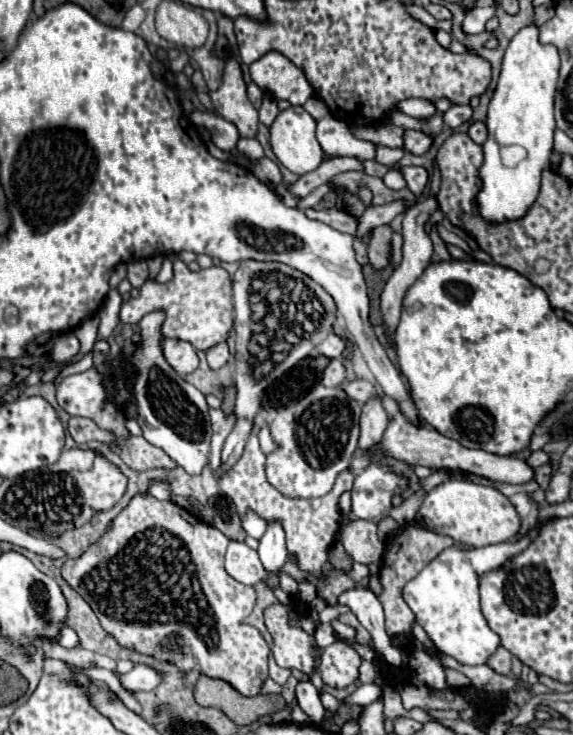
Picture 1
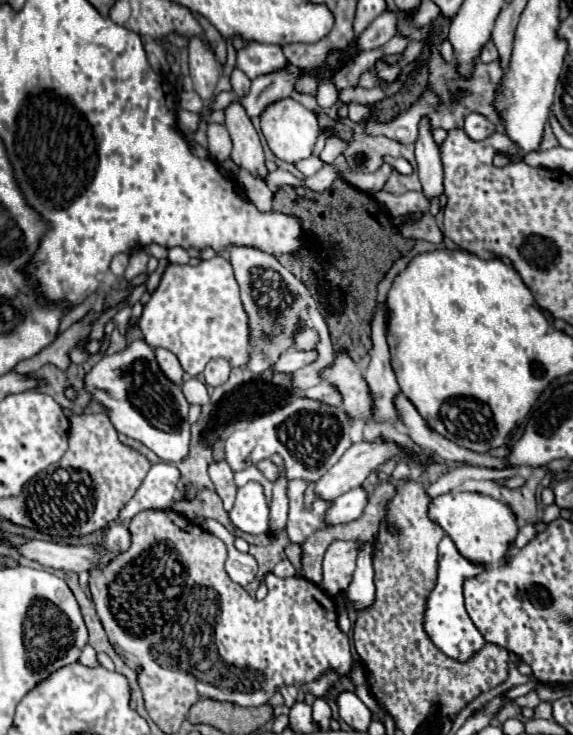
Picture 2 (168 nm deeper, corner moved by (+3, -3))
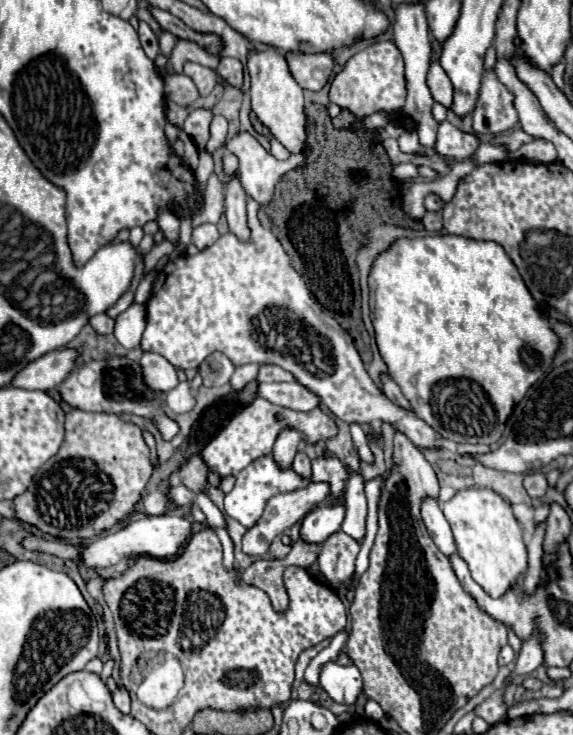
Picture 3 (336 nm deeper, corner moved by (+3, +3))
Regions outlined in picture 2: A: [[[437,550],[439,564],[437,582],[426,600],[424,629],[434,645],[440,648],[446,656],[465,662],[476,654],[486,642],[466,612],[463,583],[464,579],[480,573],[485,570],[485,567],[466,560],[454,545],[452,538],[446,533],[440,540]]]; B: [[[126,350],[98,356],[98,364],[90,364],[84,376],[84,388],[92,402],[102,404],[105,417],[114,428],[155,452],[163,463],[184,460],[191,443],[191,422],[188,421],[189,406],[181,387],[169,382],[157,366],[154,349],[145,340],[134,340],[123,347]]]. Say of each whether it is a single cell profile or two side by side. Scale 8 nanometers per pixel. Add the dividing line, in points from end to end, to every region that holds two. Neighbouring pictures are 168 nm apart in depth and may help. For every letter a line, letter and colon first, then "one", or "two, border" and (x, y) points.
A: one
B: one

